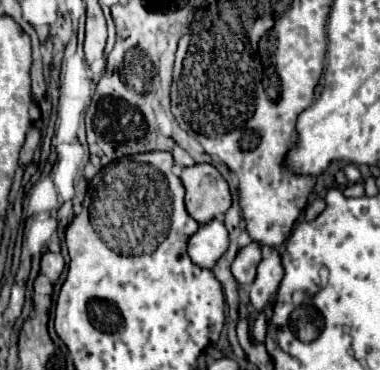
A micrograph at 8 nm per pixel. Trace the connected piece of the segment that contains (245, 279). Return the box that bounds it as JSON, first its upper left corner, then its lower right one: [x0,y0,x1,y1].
[231,242,261,286]

